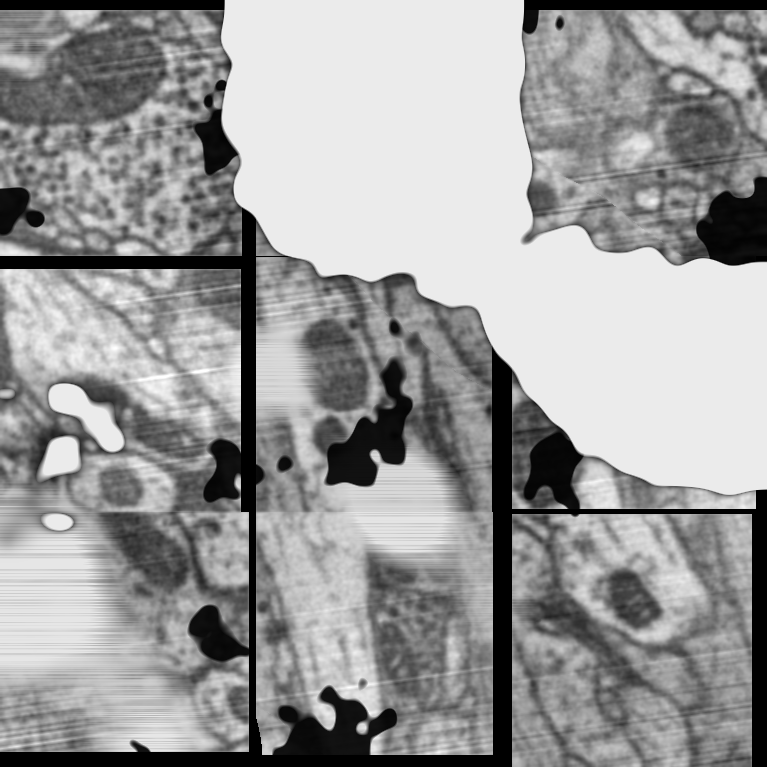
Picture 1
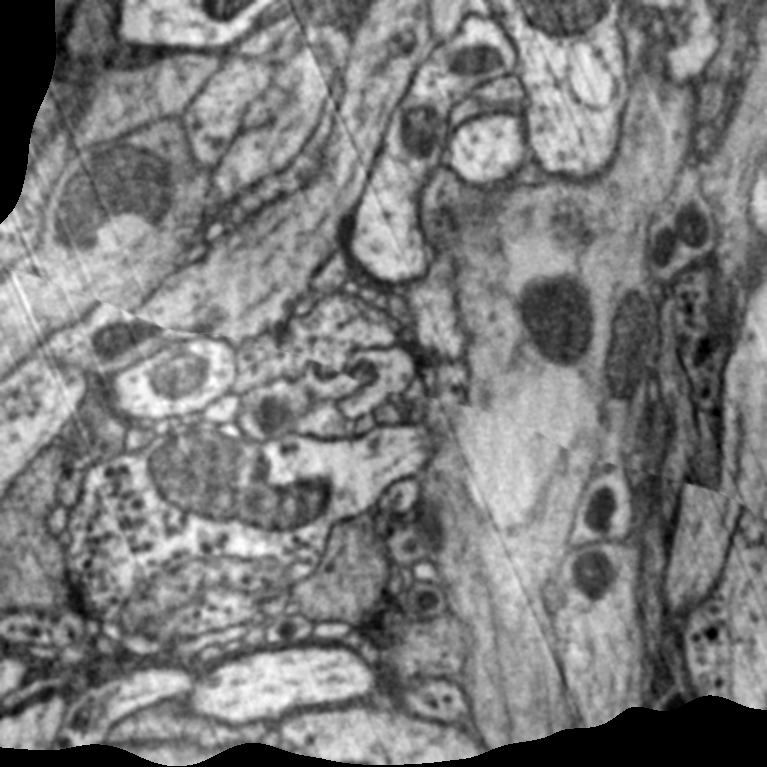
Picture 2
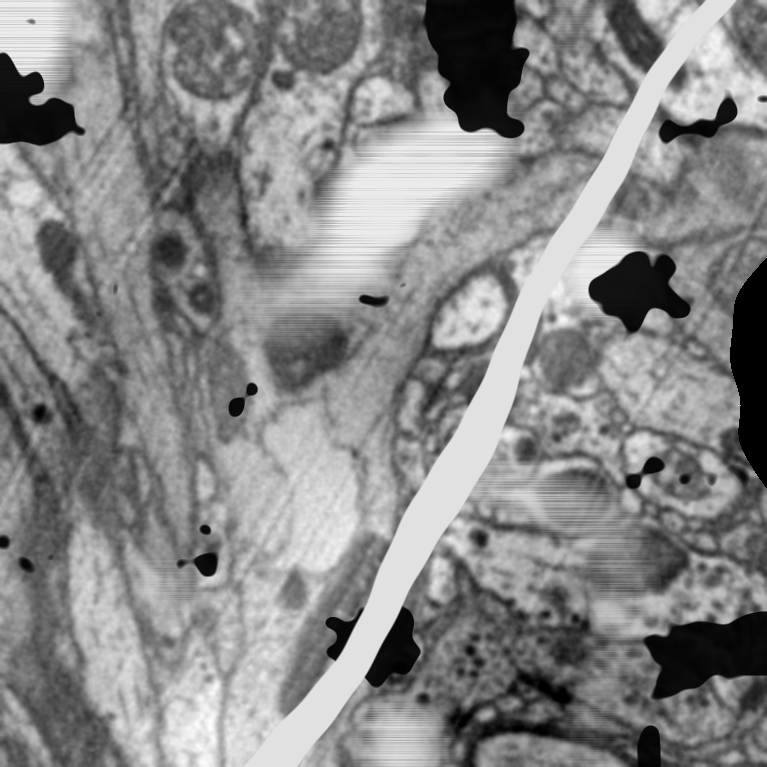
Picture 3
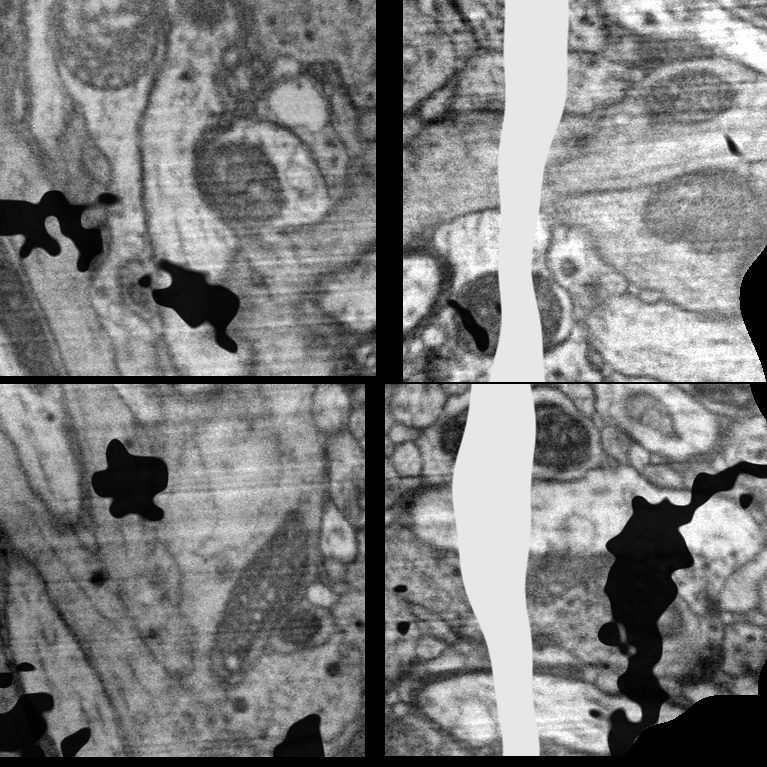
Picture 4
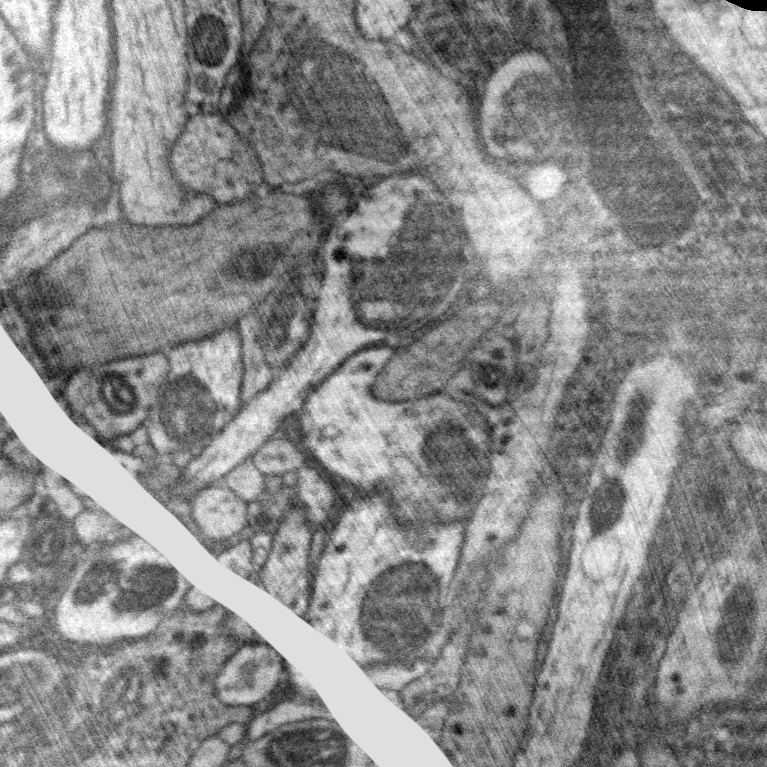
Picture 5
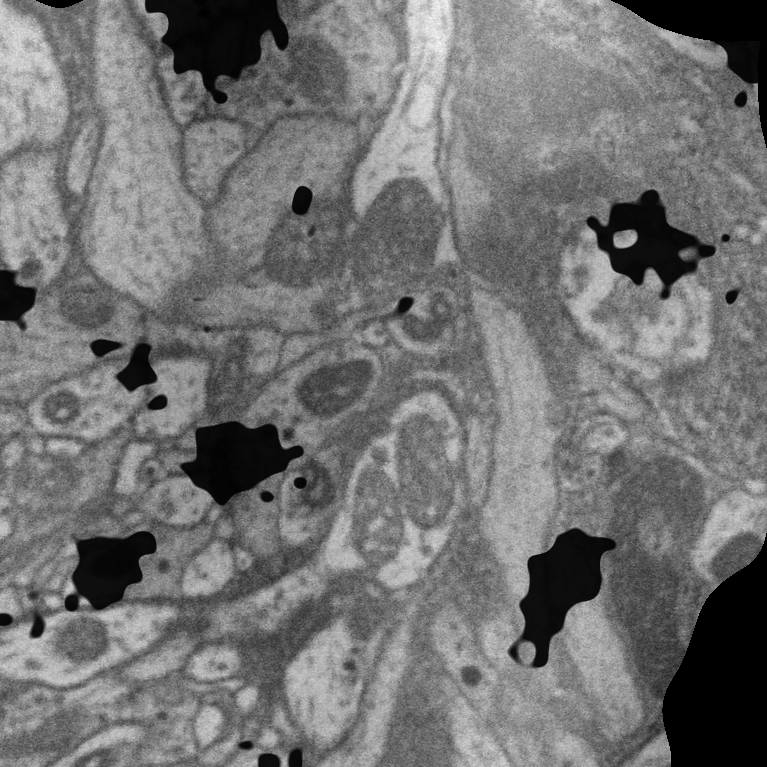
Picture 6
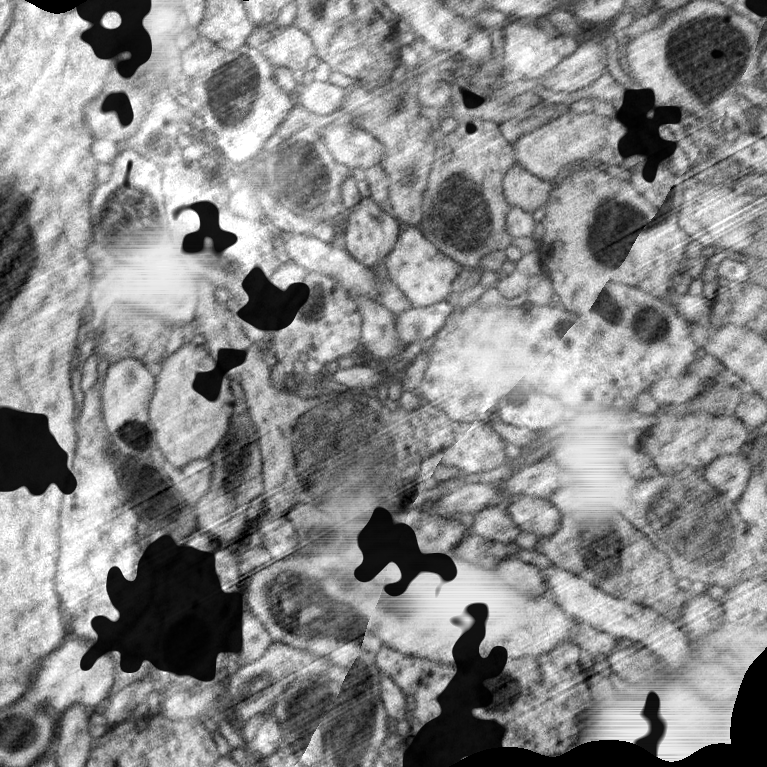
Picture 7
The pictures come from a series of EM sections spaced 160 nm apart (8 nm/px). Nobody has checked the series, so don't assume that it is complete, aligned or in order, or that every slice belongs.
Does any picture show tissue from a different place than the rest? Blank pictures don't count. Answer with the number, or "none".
7

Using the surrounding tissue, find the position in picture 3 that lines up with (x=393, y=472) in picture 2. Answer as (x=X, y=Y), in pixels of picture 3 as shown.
(x=444, y=552)

